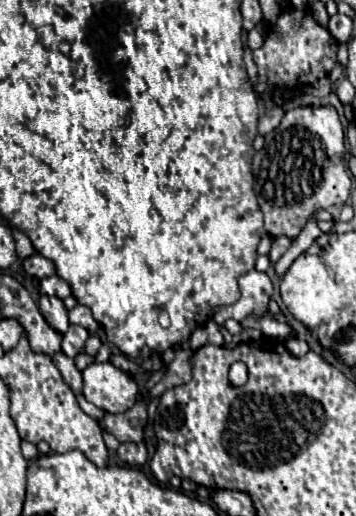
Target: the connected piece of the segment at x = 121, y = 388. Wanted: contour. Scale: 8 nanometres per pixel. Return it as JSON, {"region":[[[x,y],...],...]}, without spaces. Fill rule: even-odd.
{"region":[[[111,362],[89,364],[83,370],[83,396],[97,408],[117,414],[129,410],[137,402],[139,388],[131,376],[115,368]]]}

